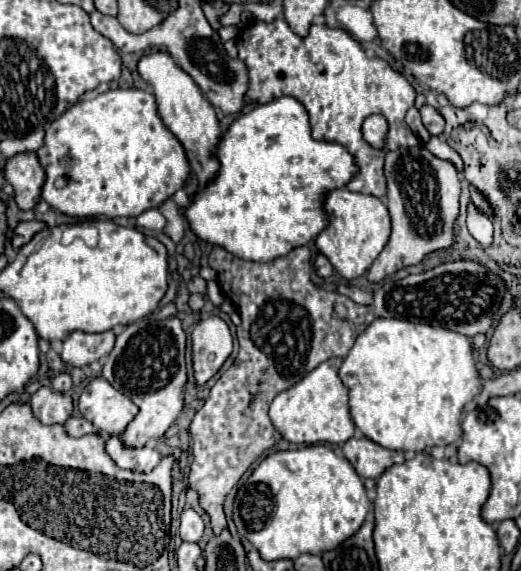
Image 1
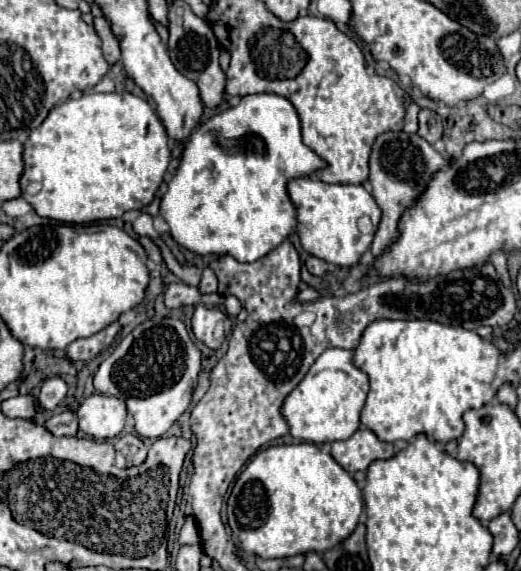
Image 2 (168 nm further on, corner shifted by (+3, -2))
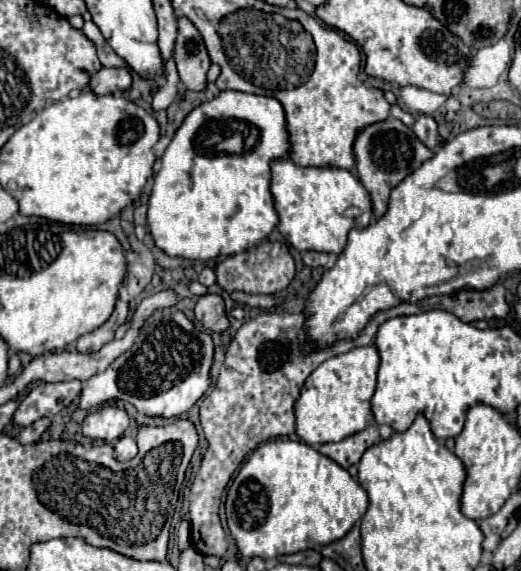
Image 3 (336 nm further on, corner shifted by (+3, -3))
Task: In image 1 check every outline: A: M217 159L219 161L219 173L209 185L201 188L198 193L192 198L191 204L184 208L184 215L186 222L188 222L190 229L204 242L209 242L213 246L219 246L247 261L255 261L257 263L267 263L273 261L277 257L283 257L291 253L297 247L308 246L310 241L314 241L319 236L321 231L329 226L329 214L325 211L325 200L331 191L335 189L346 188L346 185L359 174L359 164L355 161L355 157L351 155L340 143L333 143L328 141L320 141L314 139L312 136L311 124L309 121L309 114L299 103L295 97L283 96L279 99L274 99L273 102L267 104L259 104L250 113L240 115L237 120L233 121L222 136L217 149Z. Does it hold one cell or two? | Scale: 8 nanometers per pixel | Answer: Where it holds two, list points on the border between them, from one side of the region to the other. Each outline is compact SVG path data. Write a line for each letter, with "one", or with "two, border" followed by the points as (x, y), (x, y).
A: one

